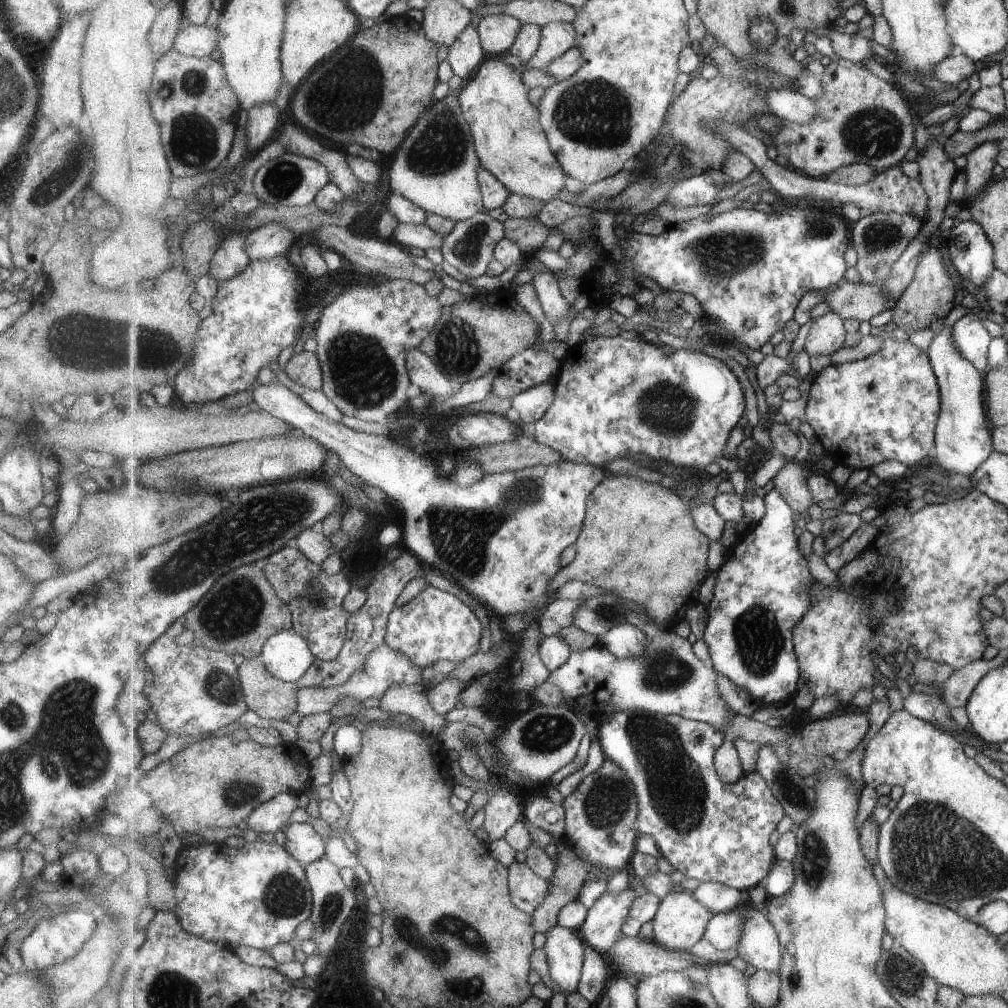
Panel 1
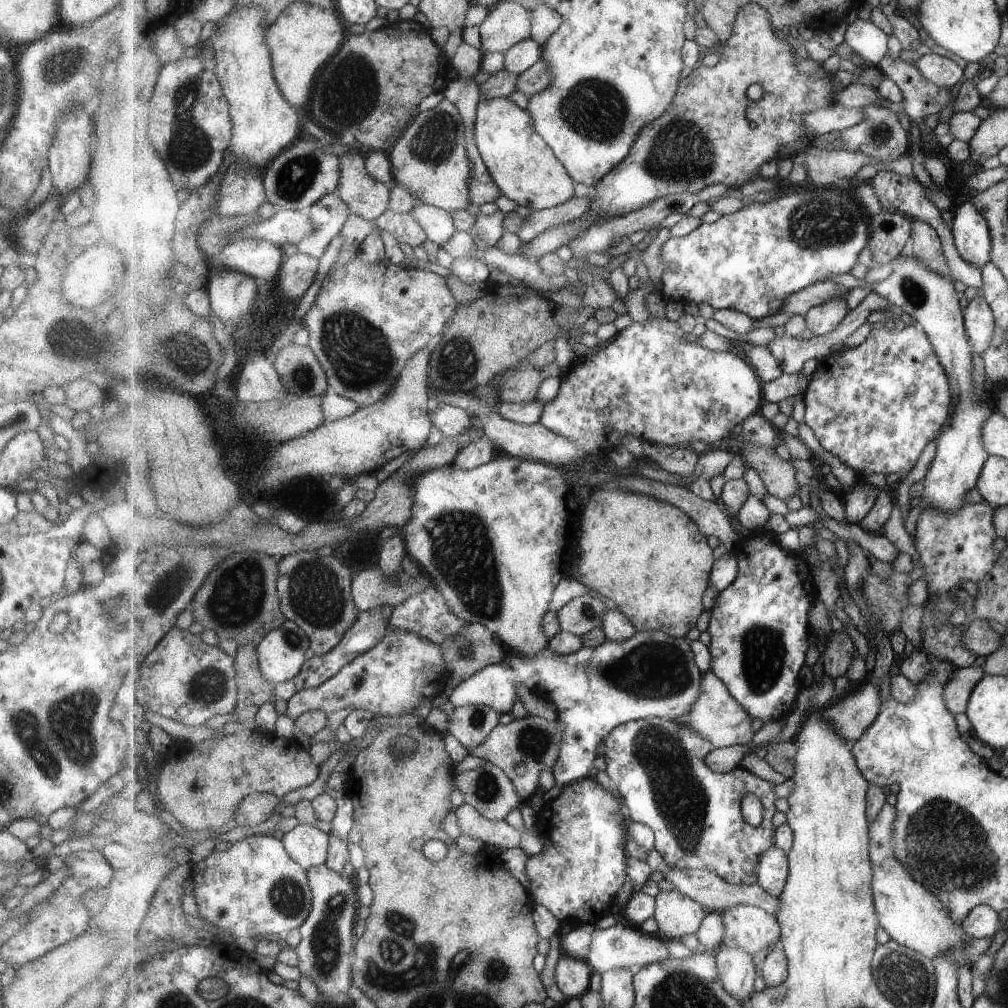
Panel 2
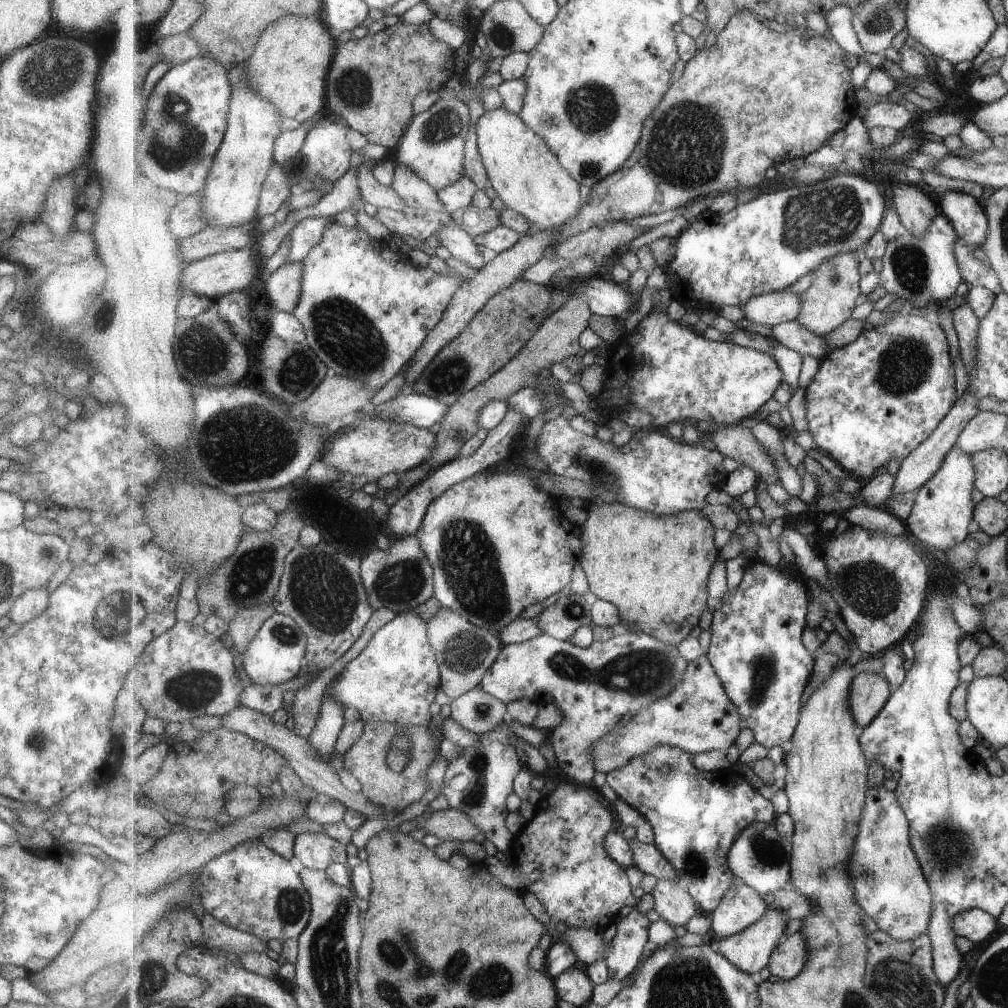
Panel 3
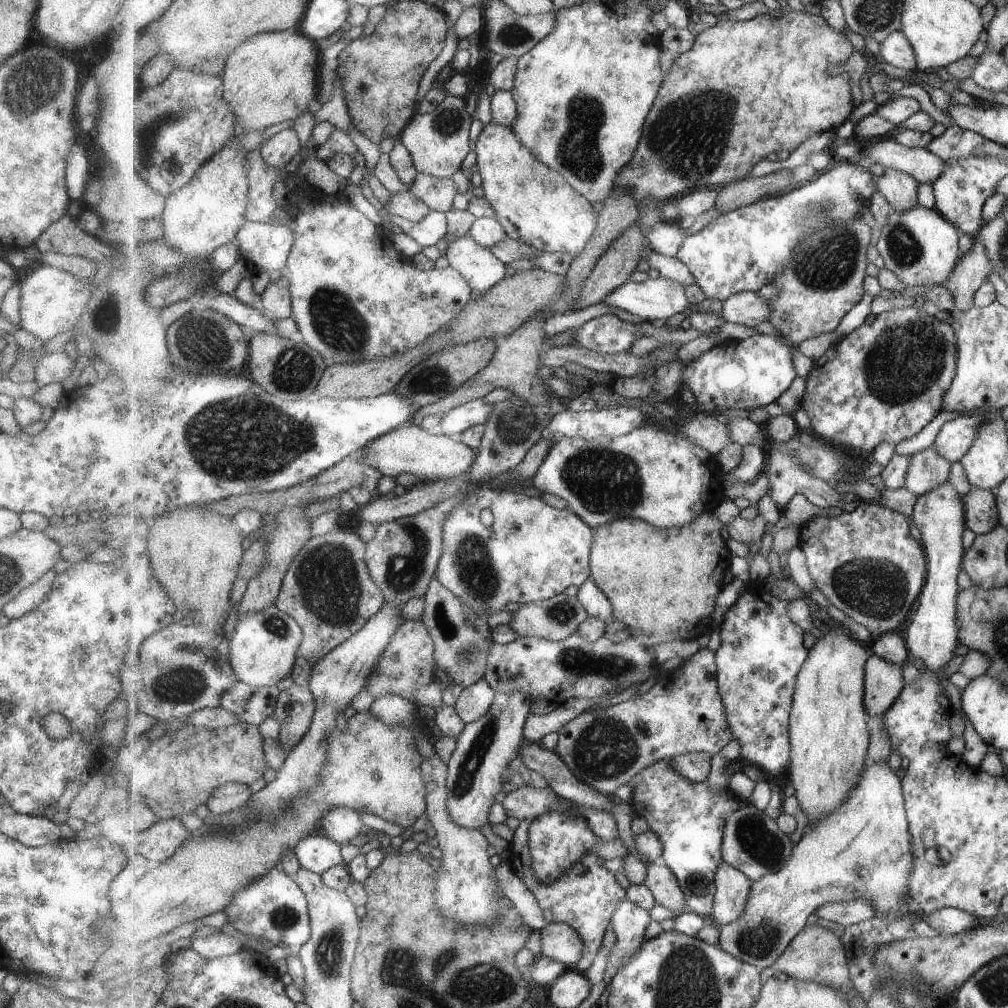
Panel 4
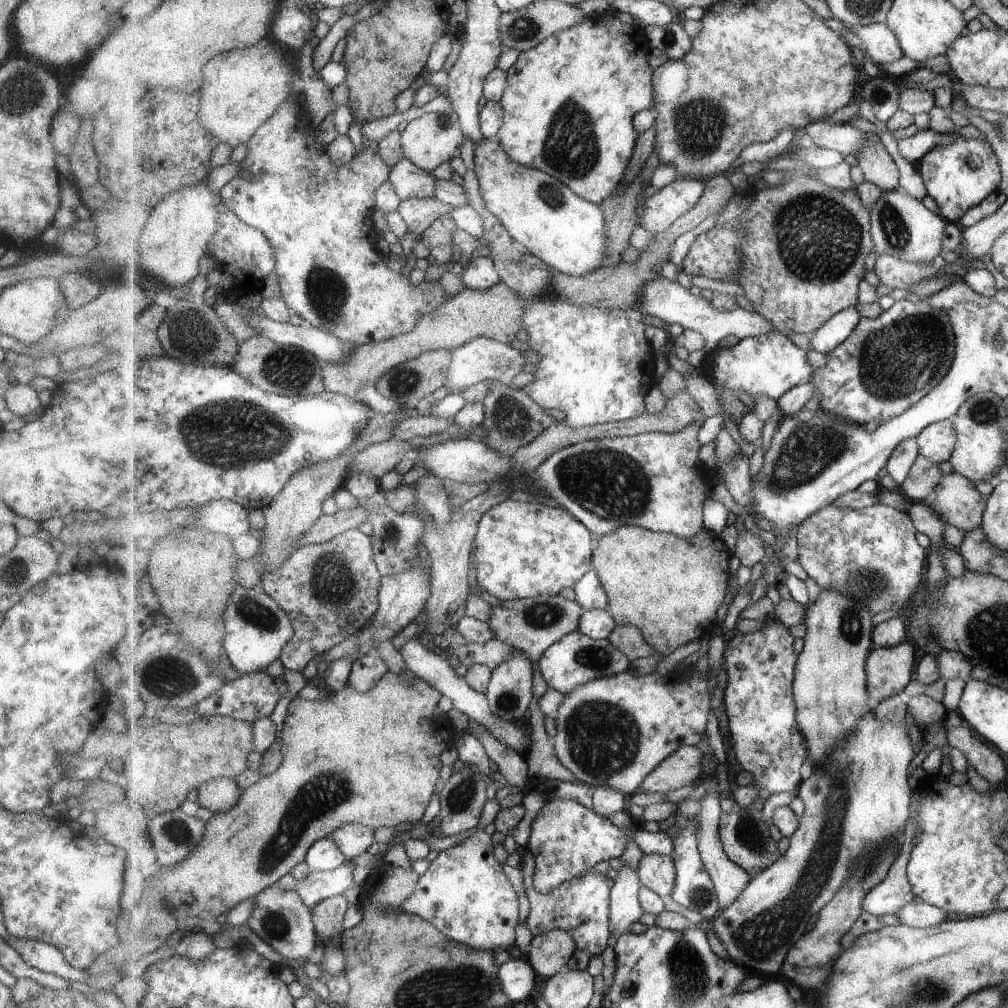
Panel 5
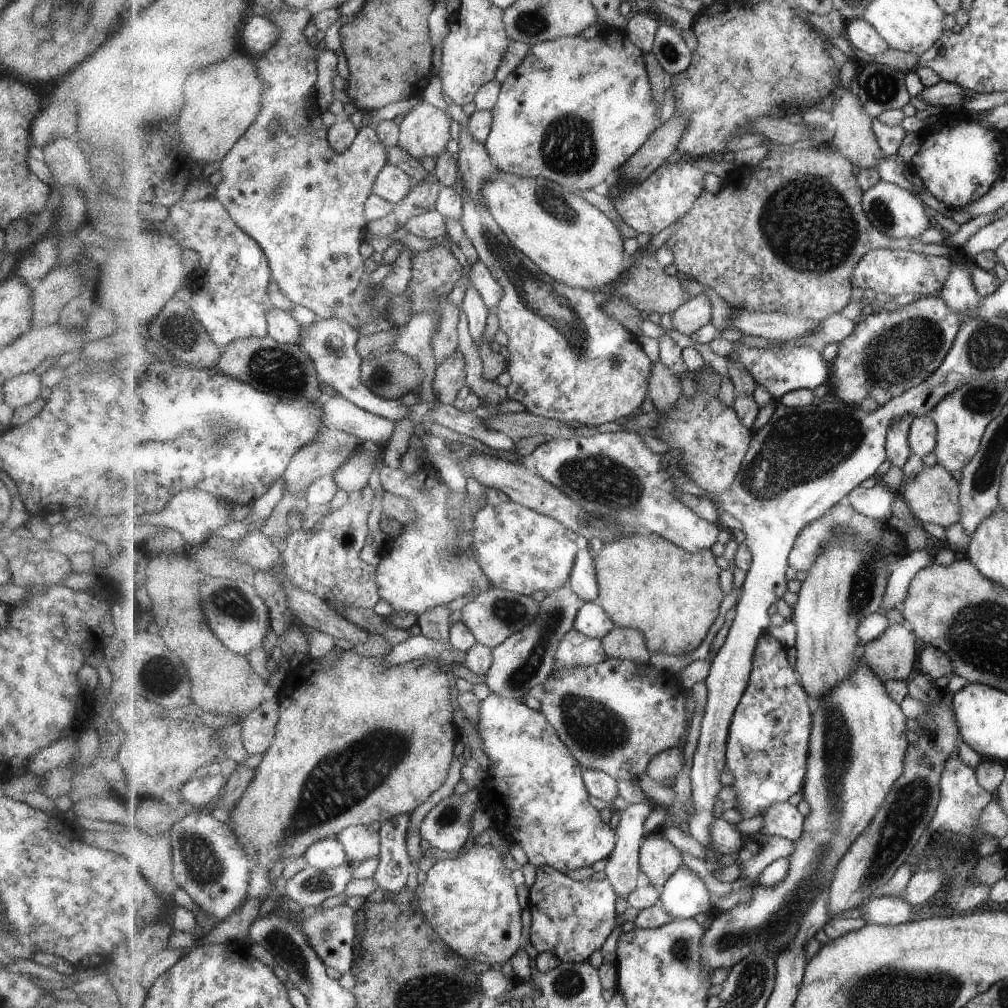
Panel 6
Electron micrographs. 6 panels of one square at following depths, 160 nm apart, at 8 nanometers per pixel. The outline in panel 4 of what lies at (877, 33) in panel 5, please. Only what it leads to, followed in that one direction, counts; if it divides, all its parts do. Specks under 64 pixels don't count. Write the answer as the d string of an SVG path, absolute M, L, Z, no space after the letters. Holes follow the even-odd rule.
M901 30L893 33L887 41L879 44L880 60L909 72L918 71L916 50L907 35Z

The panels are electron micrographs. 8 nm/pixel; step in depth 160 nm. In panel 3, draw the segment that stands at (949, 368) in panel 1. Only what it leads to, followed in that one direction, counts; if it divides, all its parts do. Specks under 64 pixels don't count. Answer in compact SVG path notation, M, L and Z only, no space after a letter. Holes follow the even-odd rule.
M943 214L934 218L923 237L902 230L897 239L888 243L882 258L881 286L889 294L895 294L898 302L909 301L914 309L936 311L938 307L942 307L941 302L957 295L959 285L964 281L954 253L957 239L956 227ZM953 447L945 457L939 472L918 491L914 507L904 522L907 531L913 531L921 544L933 547L944 554L957 543L963 542L975 526L976 505L973 490L976 488L974 455L961 447Z

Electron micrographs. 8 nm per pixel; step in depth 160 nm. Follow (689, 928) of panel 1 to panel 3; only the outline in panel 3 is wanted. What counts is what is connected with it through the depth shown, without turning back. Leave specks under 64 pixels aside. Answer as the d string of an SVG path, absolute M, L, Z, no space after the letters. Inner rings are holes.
M658 881L652 892L654 909L659 918L675 926L688 925L688 922L701 913L694 896L684 884L671 881Z

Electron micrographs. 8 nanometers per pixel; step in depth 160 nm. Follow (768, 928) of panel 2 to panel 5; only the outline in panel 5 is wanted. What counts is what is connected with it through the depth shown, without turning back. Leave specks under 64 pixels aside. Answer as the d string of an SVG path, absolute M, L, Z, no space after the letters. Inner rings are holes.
M707 791L700 801L703 810L697 814L697 818L699 818L699 832L697 834L699 834L701 858L703 858L705 868L708 870L709 875L711 875L716 887L717 897L721 906L720 909L723 911L727 910L733 902L737 901L737 898L741 896L741 892L747 888L752 880L749 872L733 863L725 853L720 836L721 816L723 816L724 812L721 805L721 794L715 791Z

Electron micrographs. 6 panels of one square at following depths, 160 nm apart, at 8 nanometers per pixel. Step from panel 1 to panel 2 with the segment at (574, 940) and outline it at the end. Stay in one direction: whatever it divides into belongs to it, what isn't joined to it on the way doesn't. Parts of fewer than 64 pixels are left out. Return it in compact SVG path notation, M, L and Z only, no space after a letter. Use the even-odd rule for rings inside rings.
M563 953L559 957L555 973L555 982L568 999L583 996L590 990L595 970L584 959Z

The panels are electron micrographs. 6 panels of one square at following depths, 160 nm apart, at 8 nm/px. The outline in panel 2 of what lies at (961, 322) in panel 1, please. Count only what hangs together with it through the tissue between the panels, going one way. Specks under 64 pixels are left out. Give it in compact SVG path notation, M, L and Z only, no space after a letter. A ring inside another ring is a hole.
M983 294L974 298L964 310L964 323L972 353L982 357L992 345L996 333L996 318Z

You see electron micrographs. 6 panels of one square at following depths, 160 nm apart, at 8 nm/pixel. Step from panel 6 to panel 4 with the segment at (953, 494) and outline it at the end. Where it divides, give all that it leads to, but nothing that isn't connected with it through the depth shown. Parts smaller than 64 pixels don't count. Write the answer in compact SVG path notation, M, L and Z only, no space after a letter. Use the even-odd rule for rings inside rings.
M971 486L964 496L966 508L966 526L978 535L992 532L1000 524L1000 510L996 495L989 489Z

